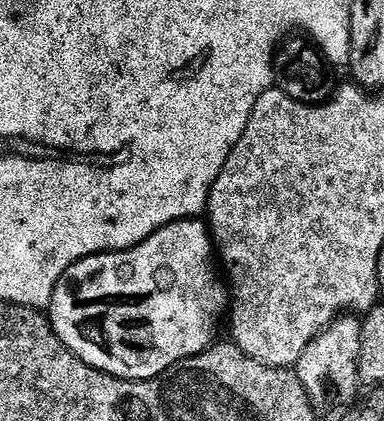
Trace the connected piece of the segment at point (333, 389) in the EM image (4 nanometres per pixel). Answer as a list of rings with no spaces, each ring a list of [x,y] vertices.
[[[357,316],[336,318],[327,329],[311,340],[311,344],[307,344],[307,348],[303,348],[303,356],[299,356],[295,373],[314,403],[321,404],[328,398],[356,396],[359,387],[357,365],[361,351],[361,324],[362,319]]]

